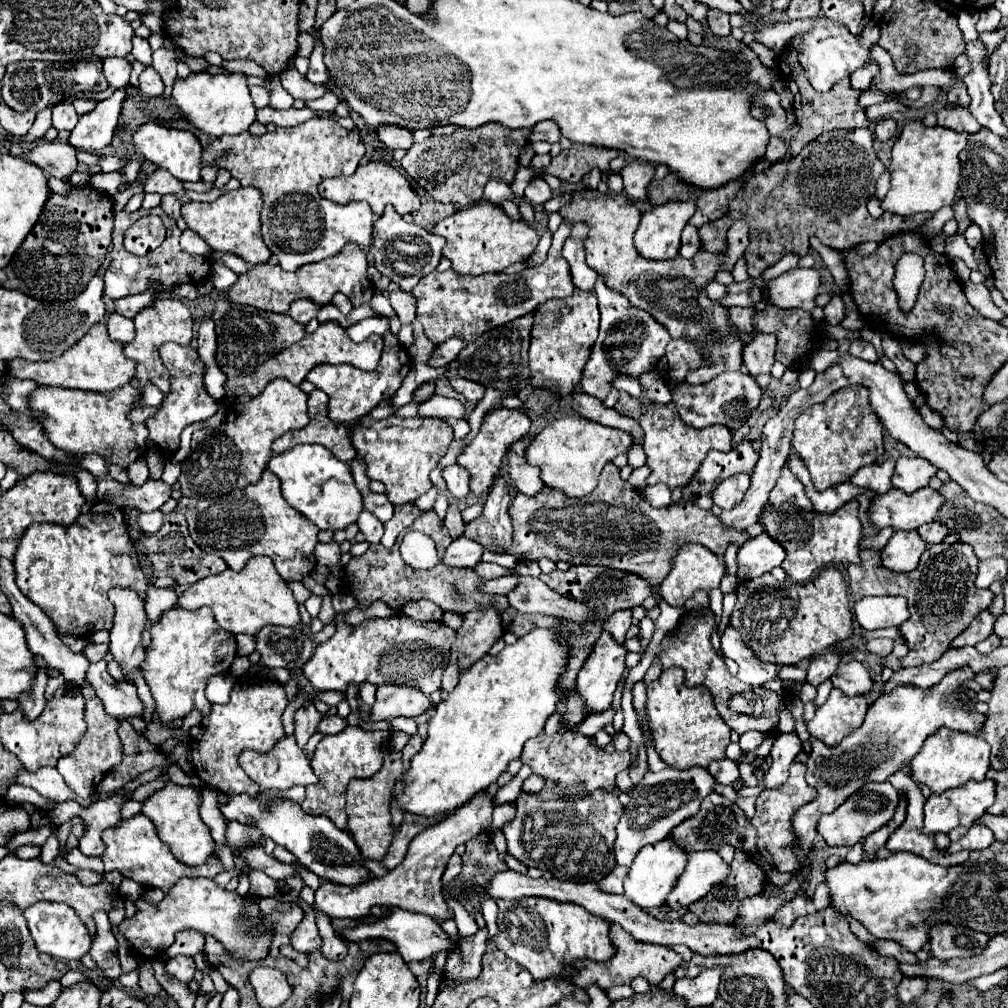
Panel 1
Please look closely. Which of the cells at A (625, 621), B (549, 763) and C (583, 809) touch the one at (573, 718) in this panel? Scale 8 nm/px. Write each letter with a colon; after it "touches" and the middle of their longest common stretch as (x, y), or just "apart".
A: touches (610, 634)
B: touches (570, 730)
C: apart

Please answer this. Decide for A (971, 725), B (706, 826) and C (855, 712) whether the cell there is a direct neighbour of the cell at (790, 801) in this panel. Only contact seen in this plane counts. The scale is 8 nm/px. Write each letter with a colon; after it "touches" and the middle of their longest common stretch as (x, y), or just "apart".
A: touches (799, 809)
B: touches (757, 837)
C: apart

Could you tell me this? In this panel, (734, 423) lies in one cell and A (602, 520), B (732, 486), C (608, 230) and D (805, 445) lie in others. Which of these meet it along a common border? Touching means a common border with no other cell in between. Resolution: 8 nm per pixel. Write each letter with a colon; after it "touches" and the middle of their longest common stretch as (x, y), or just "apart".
A: apart
B: apart
C: touches (711, 378)
D: apart

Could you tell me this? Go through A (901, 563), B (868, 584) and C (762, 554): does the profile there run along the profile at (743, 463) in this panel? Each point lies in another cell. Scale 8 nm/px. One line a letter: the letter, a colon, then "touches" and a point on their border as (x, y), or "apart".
A: apart
B: apart
C: apart

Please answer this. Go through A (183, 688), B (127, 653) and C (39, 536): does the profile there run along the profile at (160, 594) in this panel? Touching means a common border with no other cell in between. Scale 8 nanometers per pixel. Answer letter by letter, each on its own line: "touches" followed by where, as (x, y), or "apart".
A: touches (162, 613)
B: touches (145, 611)
C: touches (148, 583)

